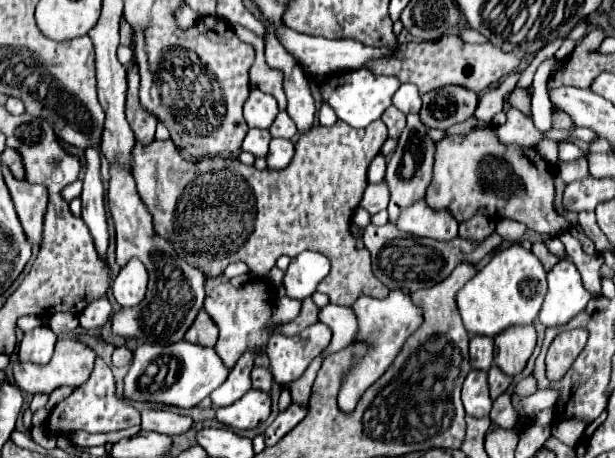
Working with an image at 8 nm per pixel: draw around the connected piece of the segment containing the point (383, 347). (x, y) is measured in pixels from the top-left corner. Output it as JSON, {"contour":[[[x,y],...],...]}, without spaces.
{"contour":[[[392,290],[388,294],[388,298],[384,298],[384,300],[378,300],[372,296],[360,296],[352,304],[352,308],[358,316],[358,326],[360,326],[356,340],[366,340],[370,344],[370,352],[354,366],[354,370],[350,374],[346,374],[346,378],[342,382],[342,390],[338,394],[338,406],[344,412],[352,412],[352,408],[356,406],[356,402],[364,394],[364,390],[386,372],[386,368],[394,362],[396,354],[404,346],[406,338],[410,334],[414,334],[418,330],[418,326],[422,324],[422,310],[418,306],[414,306],[410,296],[402,294],[402,290]]]}

